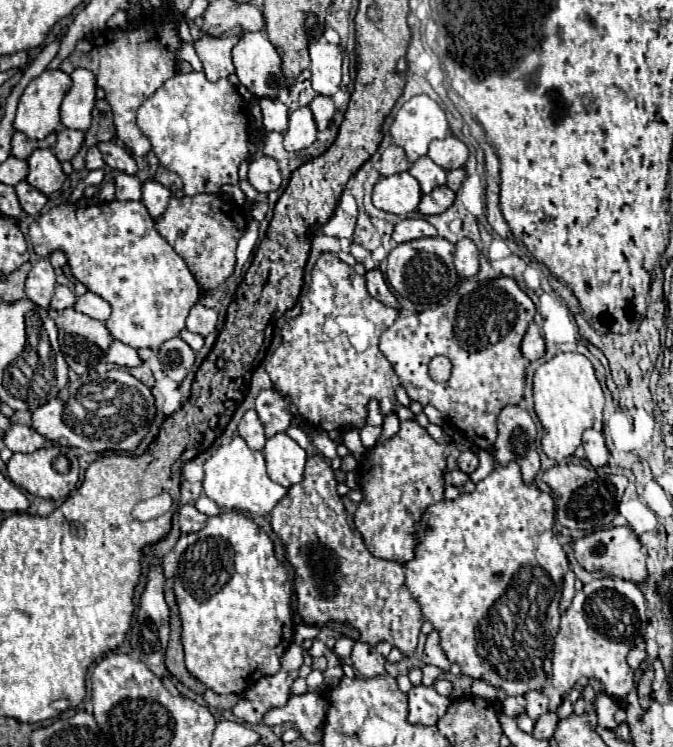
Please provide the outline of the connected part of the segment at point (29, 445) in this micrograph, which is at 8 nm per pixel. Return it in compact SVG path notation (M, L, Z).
M11 425L9 431L3 437L3 443L11 451L19 451L19 453L33 453L37 449L57 445L55 441L51 441L51 439L43 437L41 433L37 433L33 427L25 427L25 425Z

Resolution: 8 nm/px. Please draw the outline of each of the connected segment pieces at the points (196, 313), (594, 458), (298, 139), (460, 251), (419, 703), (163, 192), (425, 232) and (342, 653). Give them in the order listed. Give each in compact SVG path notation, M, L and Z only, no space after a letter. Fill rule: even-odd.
M195 303L187 317L187 329L207 337L209 333L215 331L215 327L217 327L217 313L201 303Z
M587 429L583 433L583 449L585 449L587 461L593 467L601 467L609 461L609 449L605 445L605 437L597 429Z
M301 107L289 115L289 129L285 131L285 149L303 151L317 141L317 125L309 107Z
M461 239L455 243L455 269L459 277L475 277L479 271L479 251L471 239Z
M413 687L409 691L409 721L419 725L435 725L447 711L449 697L441 697L433 687Z
M153 179L143 181L143 199L141 201L145 203L145 207L153 219L163 215L163 211L167 209L169 197L171 197L171 191L167 187L163 187L161 183L157 183Z
M407 217L395 225L393 241L405 243L405 241L413 241L421 237L435 237L435 235L437 235L437 229L429 221L419 219L419 217Z
M339 637L337 643L335 643L335 649L333 649L333 651L335 651L337 657L345 659L345 657L351 655L351 649L353 649L353 641L347 639L347 637Z

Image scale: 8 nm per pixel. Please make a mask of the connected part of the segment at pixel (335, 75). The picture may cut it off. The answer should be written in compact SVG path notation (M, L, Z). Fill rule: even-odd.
M319 39L309 45L311 55L311 85L315 93L333 97L339 91L341 85L341 63L343 63L343 51L337 45L327 43L325 39Z

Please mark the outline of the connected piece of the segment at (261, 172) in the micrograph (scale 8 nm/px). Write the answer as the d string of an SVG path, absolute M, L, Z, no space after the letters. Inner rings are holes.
M261 155L255 161L251 161L249 163L249 183L261 193L271 193L279 189L281 173L279 173L275 159Z

